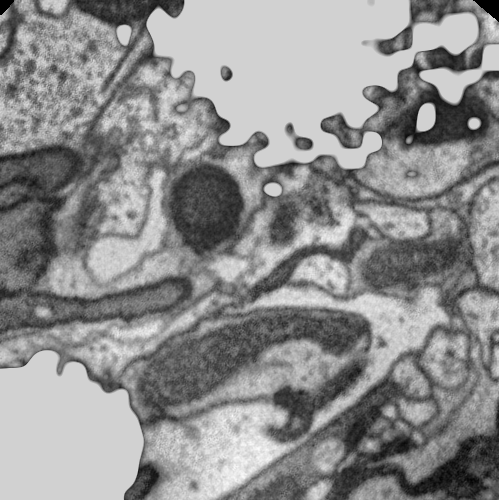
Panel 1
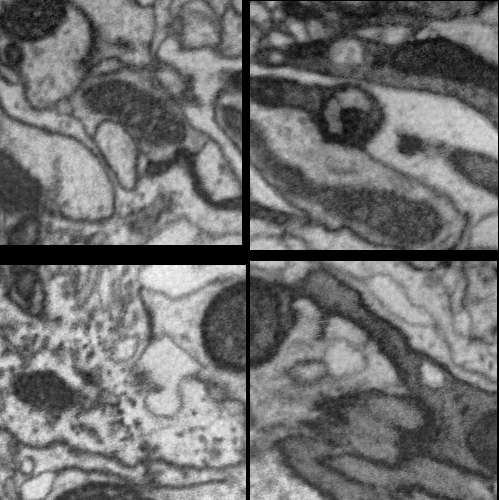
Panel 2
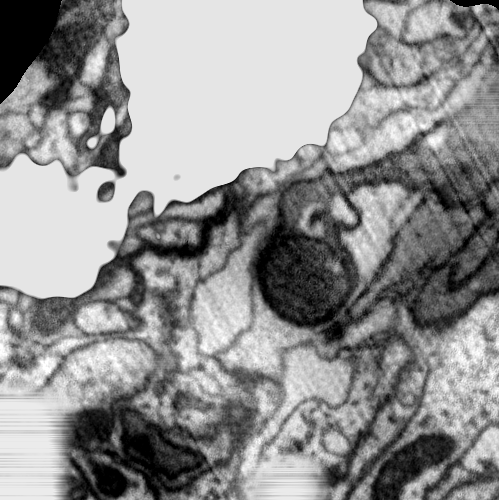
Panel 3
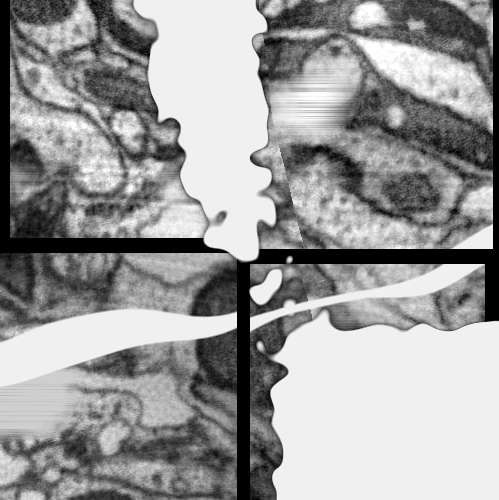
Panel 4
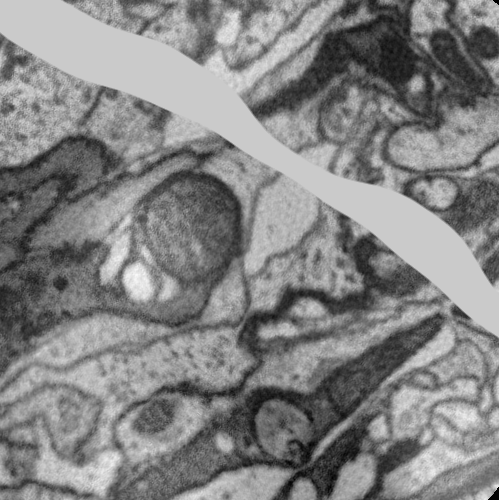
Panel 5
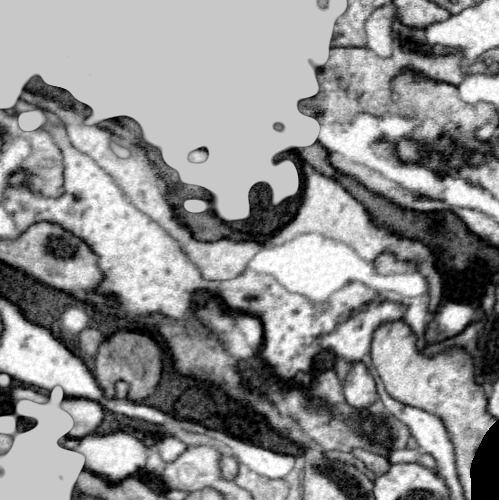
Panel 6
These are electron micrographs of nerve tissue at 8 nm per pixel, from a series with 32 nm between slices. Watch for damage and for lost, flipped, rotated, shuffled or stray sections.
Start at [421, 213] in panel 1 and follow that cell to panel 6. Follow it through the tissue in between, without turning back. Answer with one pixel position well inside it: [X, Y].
[360, 390]

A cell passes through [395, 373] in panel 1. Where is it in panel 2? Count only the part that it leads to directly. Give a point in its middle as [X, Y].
[237, 33]

